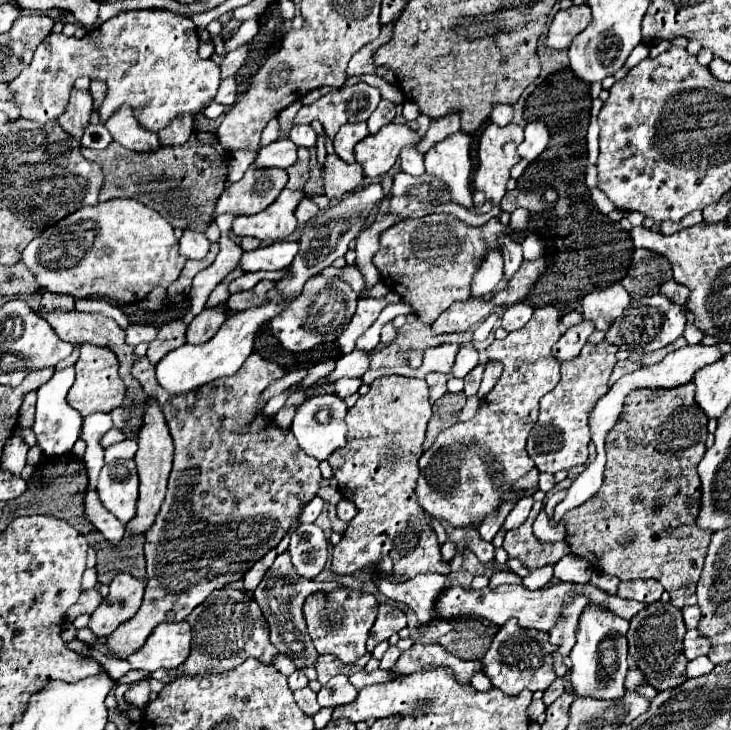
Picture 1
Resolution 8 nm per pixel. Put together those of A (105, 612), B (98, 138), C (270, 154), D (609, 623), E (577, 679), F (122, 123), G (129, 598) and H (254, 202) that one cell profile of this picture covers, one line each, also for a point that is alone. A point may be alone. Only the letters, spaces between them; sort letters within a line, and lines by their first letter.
A G
B
C
D E
F
H

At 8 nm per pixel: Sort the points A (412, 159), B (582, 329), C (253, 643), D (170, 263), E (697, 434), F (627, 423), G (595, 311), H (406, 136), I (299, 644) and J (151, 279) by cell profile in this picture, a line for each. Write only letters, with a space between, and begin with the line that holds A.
A
B
C
D J
E F
G
H
I

